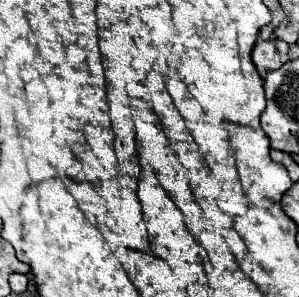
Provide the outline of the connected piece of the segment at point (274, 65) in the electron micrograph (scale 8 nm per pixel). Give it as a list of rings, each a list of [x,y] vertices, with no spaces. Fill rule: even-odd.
[[[277,37],[267,39],[267,41],[257,41],[255,47],[253,47],[253,55],[251,57],[253,57],[253,63],[255,63],[257,71],[261,73],[261,77],[265,77],[263,75],[265,71],[279,69],[283,65],[281,53],[275,47],[275,41],[277,41]]]

